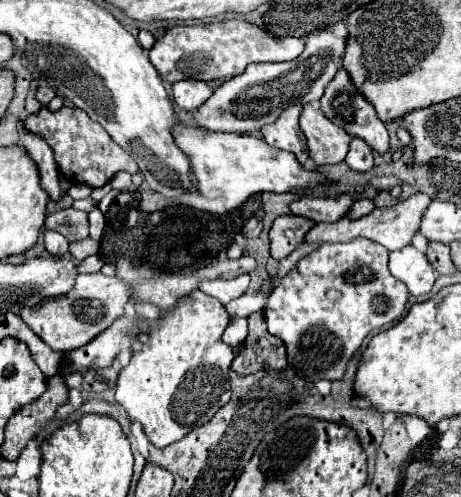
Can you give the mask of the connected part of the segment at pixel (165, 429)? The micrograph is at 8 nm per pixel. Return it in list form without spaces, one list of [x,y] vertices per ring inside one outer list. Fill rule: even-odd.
[[[193,291],[189,297],[183,297],[179,301],[177,309],[165,313],[159,329],[153,329],[149,333],[149,341],[141,347],[141,351],[133,353],[129,365],[121,369],[115,401],[125,409],[129,421],[141,425],[143,433],[155,447],[163,449],[183,439],[189,431],[205,425],[231,399],[227,369],[231,367],[235,355],[233,349],[229,349],[229,345],[221,341],[221,333],[225,331],[225,325],[229,325],[229,321],[231,319],[225,307],[215,297],[205,295],[203,291]]]

